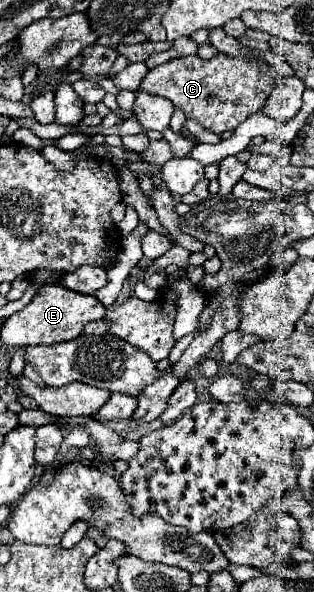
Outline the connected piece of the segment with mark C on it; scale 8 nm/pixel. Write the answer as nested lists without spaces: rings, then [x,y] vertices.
[[[217,54],[211,60],[201,60],[199,56],[175,58],[157,68],[151,68],[137,90],[169,98],[185,112],[187,120],[197,120],[203,128],[223,134],[225,130],[235,130],[247,116],[259,112],[267,104],[277,84],[279,72],[275,68],[261,72],[259,64],[247,58]]]

